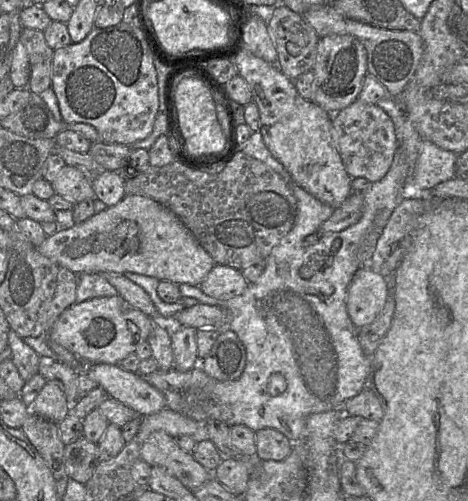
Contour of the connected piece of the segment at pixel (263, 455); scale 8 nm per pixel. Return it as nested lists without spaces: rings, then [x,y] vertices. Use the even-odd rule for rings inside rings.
[[[263,428],[255,432],[256,457],[259,461],[281,461],[293,450],[293,443],[274,428]]]

